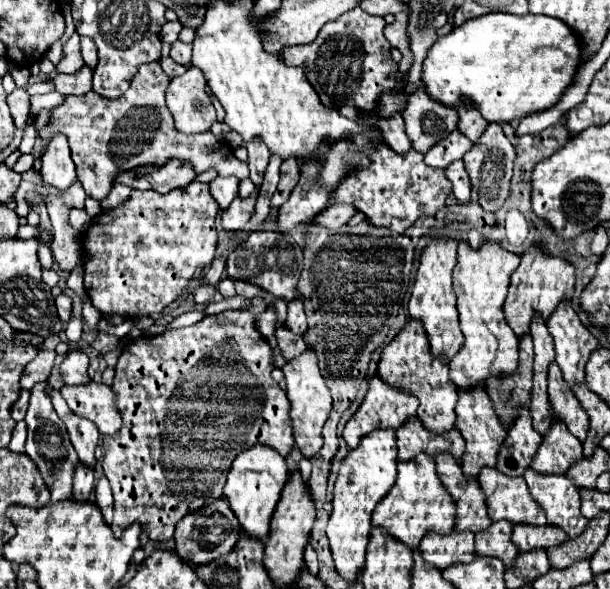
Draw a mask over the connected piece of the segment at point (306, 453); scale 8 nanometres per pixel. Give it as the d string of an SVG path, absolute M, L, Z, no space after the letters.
M310 349L304 351L304 355L300 355L300 359L296 359L296 363L286 363L282 367L282 371L284 371L284 379L286 379L286 393L288 393L288 399L290 399L290 419L292 419L294 441L296 441L302 457L312 459L312 457L318 455L318 451L324 445L322 427L328 419L328 413L332 411L330 391L326 387L324 377L320 375L316 355Z

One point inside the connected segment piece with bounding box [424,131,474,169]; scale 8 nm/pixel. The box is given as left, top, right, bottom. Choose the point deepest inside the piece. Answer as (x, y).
(456, 146)

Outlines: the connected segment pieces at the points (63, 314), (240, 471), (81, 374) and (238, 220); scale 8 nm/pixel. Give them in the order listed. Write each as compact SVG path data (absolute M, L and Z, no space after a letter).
M66 293L58 295L58 297L56 297L56 309L58 309L58 317L62 319L62 323L68 323L68 319L70 319L70 309L72 309L72 299L70 299Z
M256 445L256 447L242 451L234 459L234 463L228 471L224 495L246 535L250 535L254 539L264 539L270 533L270 519L276 509L276 503L280 501L286 481L288 481L286 461L280 459L280 455L276 455L276 451L272 451L270 447Z
M68 353L60 365L64 385L86 385L88 377L88 357L84 353Z
M254 191L248 199L236 197L232 201L232 205L222 213L222 229L224 231L238 231L252 217L256 197L258 197L258 191Z

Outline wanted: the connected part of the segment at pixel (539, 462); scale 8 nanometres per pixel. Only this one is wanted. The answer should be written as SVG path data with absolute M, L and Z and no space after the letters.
M556 419L552 431L544 435L544 441L532 461L532 469L540 475L564 475L582 457L582 443L564 431Z

